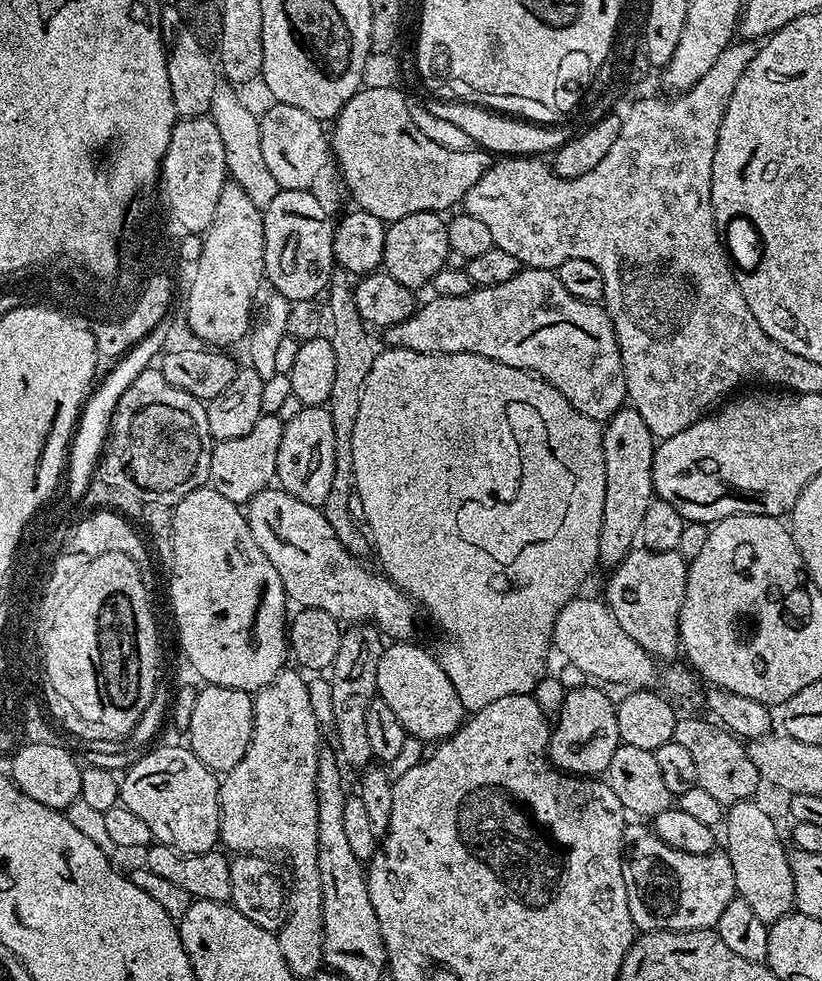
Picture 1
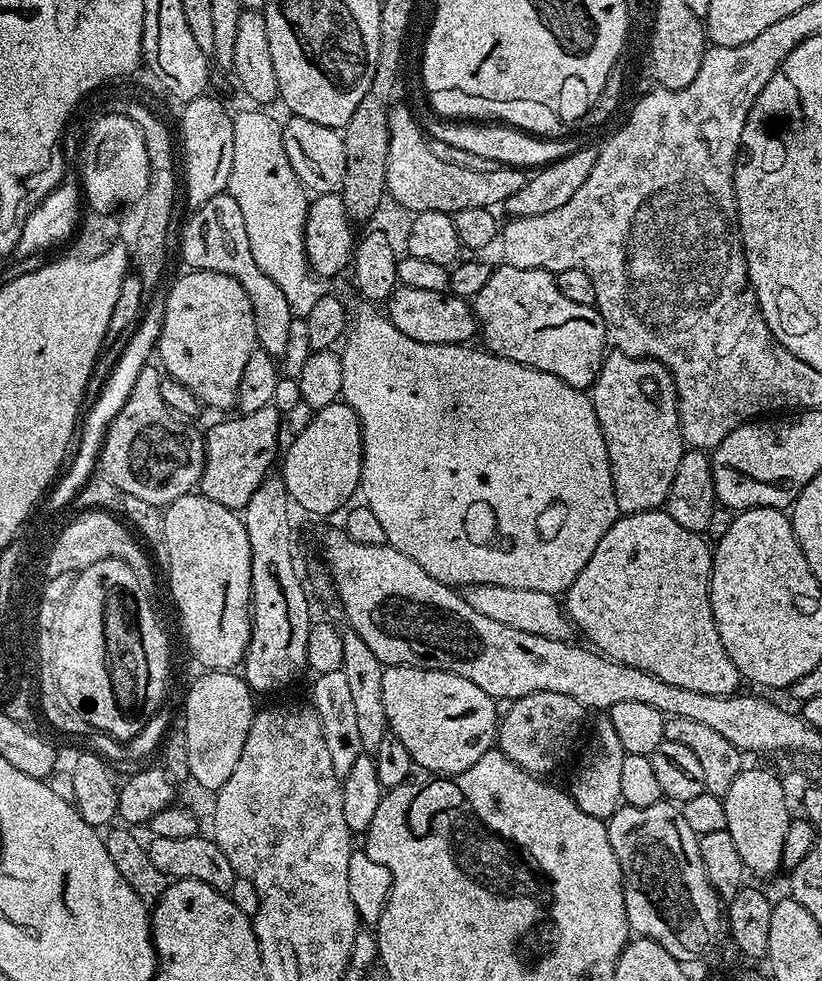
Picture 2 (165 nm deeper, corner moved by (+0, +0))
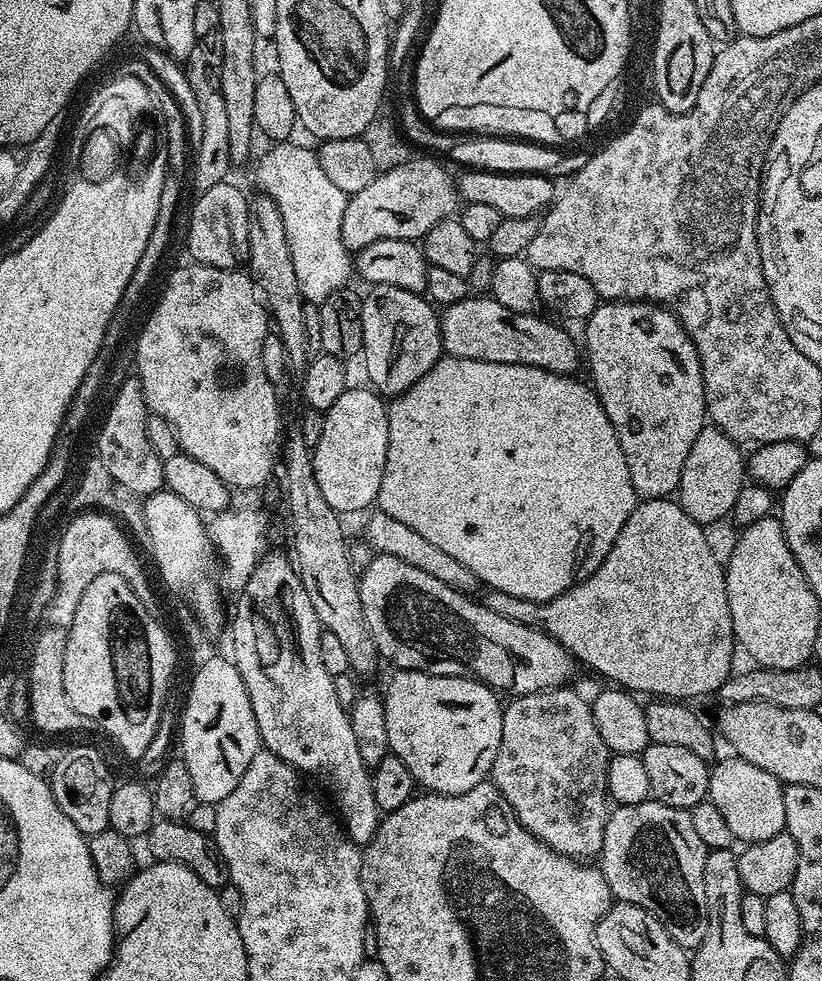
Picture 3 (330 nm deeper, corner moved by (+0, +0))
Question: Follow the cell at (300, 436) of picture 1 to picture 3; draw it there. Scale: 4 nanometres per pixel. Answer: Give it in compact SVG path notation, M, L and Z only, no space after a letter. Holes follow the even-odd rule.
M350 386L338 397L338 402L328 408L324 413L322 435L312 449L314 482L322 492L322 498L326 498L333 510L341 514L360 512L368 507L371 509L376 504L378 490L382 490L382 474L386 470L386 446L390 446L388 404L379 392L368 386L363 387Z

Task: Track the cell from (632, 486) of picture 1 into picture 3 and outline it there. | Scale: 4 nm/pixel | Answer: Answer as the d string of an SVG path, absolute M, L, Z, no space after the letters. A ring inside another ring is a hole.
M602 302L594 310L594 314L588 317L586 323L583 325L584 336L588 339L588 348L586 344L586 368L592 371L592 380L590 379L591 387L596 389L596 397L600 399L602 410L606 410L606 418L610 418L610 426L614 426L614 434L618 434L618 442L622 446L622 454L626 454L626 466L630 466L630 482L634 486L637 497L640 500L663 500L671 497L673 493L679 489L680 479L682 478L682 466L686 466L686 454L690 454L690 446L694 446L694 438L698 438L698 434L706 426L706 417L708 414L708 407L706 406L706 394L704 393L704 379L702 378L702 366L698 358L698 350L694 346L694 342L688 336L688 331L685 330L684 325L675 311L669 310L667 307L651 302Z

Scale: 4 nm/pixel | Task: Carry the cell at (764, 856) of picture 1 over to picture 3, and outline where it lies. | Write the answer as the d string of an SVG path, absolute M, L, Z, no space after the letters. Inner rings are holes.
M739 758L724 760L711 769L708 778L708 799L722 810L722 818L730 825L730 834L737 841L744 840L745 845L757 844L774 834L785 831L786 802L784 801L785 785L781 784L774 774L754 766Z

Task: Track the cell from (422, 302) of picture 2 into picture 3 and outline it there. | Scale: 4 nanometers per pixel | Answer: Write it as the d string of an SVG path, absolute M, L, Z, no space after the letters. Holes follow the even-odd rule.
M470 294L462 302L454 302L443 309L440 316L440 341L444 343L444 352L458 358L474 358L486 362L502 362L503 364L521 364L534 366L542 370L557 372L563 376L573 375L582 364L582 348L576 345L576 340L559 323L551 319L543 320L532 312L515 312L502 302L498 302L488 294Z

